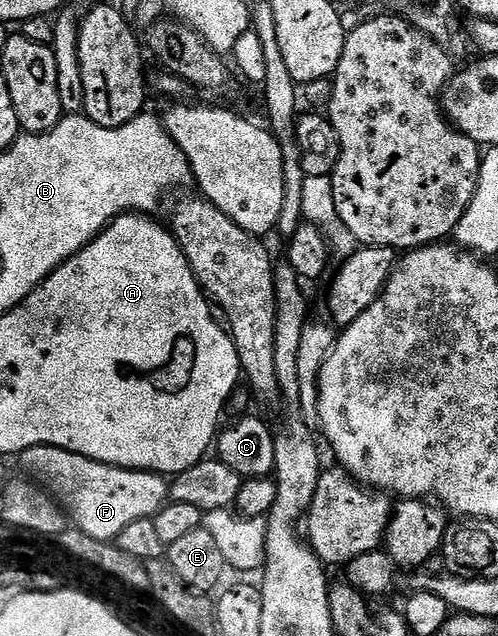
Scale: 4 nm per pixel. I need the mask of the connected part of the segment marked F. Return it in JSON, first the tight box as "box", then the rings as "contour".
{"box":[16,446,168,542],"contour":[[[33,446],[32,448],[23,450],[21,454],[17,455],[16,462],[19,462],[19,464],[22,465],[23,472],[27,474],[23,475],[25,475],[31,483],[37,484],[41,487],[41,489],[53,495],[59,507],[64,508],[65,513],[72,519],[73,525],[74,522],[78,525],[75,527],[77,527],[81,533],[85,534],[88,538],[95,538],[98,542],[114,542],[120,536],[120,532],[124,532],[124,528],[128,528],[130,524],[136,524],[136,520],[153,518],[154,515],[157,514],[168,501],[168,482],[163,475],[151,474],[145,470],[124,470],[121,466],[109,466],[103,462],[97,462],[91,458],[85,458],[79,454],[73,454],[72,452],[68,452],[59,446]]]}

